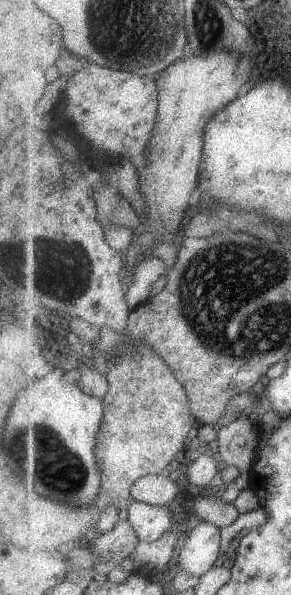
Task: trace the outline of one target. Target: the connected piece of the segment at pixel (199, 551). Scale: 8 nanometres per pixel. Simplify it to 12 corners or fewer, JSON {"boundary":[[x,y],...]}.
{"boundary":[[201,521],[179,554],[179,571],[202,578],[222,555],[222,527]]}

